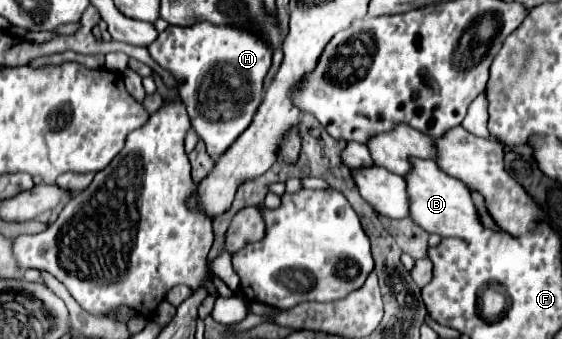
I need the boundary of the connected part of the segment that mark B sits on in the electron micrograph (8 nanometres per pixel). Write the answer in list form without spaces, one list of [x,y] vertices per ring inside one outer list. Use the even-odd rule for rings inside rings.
[[[411,159],[411,163],[413,169],[405,177],[407,191],[411,195],[411,219],[417,221],[417,225],[421,225],[427,233],[471,241],[471,235],[479,233],[483,227],[471,199],[471,191],[459,179],[441,171],[435,161]]]

